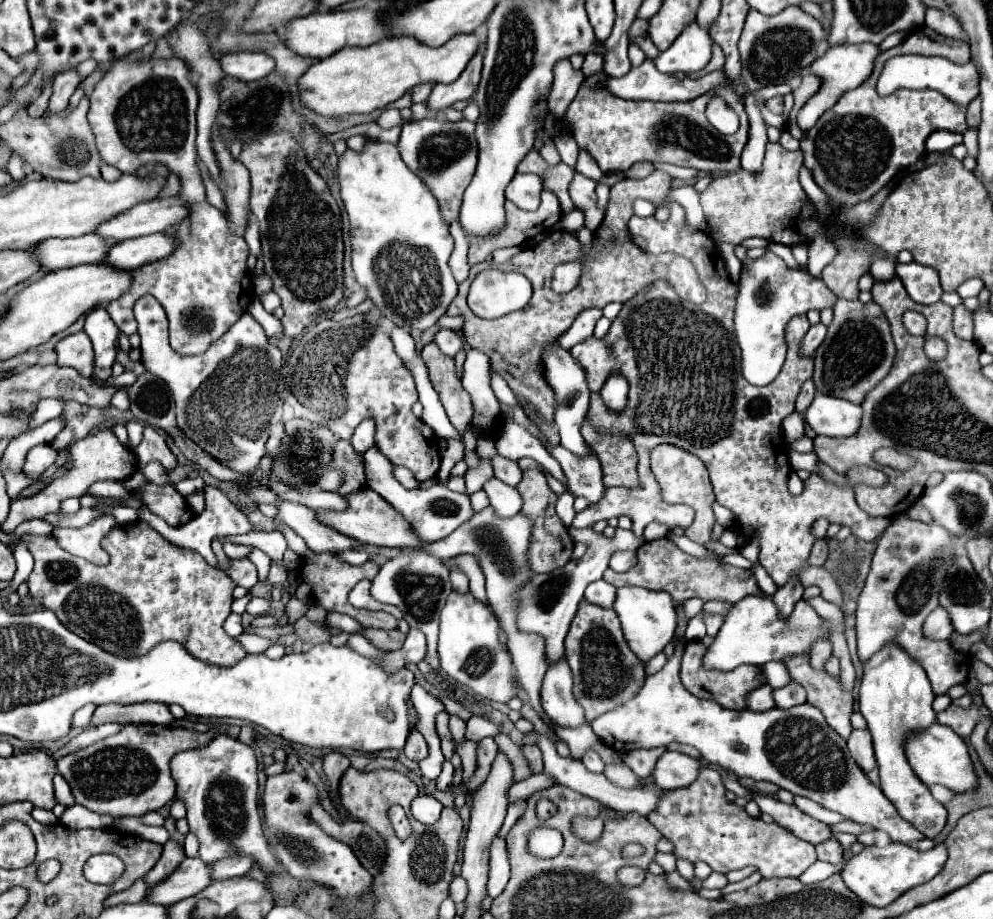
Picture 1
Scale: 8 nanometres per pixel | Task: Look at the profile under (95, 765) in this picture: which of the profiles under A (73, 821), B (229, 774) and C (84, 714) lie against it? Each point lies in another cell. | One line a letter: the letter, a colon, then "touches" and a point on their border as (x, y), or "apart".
A: touches (96, 812)
B: touches (178, 752)
C: apart

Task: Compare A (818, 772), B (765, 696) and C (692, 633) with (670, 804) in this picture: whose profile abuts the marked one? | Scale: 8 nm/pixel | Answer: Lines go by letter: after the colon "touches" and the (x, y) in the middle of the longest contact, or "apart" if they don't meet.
A: touches (714, 767)
B: apart
C: apart

